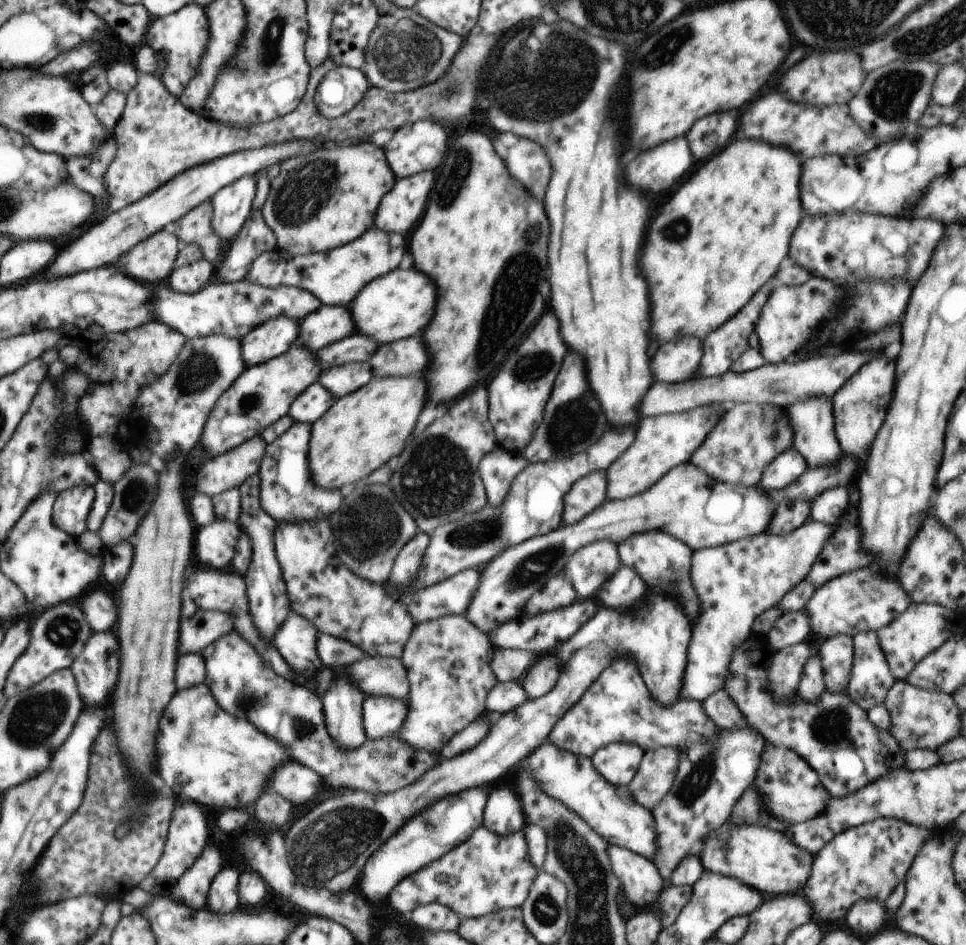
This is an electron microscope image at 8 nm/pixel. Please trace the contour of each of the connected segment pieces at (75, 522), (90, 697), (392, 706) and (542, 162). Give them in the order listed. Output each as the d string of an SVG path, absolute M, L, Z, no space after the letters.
M82 485L60 491L53 504L54 524L66 534L78 538L87 531L87 519L94 502L93 486Z
M114 632L94 634L71 664L86 704L104 704L118 680L118 638Z
M389 696L365 697L364 730L368 739L381 739L398 734L406 718L406 704Z
M520 138L514 146L510 146L506 154L508 172L524 186L536 200L544 200L544 192L550 180L550 162L544 150L530 140Z

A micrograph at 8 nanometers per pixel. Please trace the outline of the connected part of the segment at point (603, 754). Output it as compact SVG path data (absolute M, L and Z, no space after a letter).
M615 742L599 748L590 759L606 780L628 786L640 766L643 753L637 744Z

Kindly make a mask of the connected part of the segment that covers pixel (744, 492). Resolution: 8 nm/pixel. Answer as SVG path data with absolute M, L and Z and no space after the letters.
M680 464L644 494L628 500L604 502L574 524L562 524L548 534L532 537L503 550L481 567L479 587L464 616L489 635L500 625L518 618L530 597L543 589L550 578L562 572L576 550L591 542L609 540L618 544L638 532L660 530L676 536L676 540L684 542L692 550L698 550L700 546L722 546L767 532L775 508L776 505L760 486L745 487L716 482L692 464Z

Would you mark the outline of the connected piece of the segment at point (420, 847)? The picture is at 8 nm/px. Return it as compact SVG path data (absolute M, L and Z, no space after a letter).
M490 787L474 788L435 802L432 808L420 811L418 816L407 820L378 850L370 856L362 872L362 892L376 908L384 909L384 900L404 877L418 872L426 865L437 861L441 856L462 844L478 827L483 826L484 809Z

